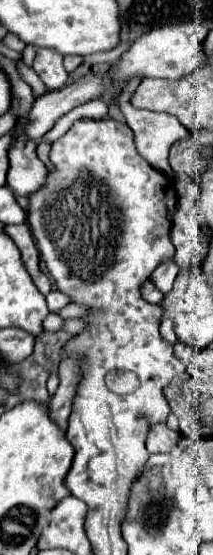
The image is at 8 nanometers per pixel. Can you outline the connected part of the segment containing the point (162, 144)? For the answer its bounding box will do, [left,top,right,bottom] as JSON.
[120,76,190,178]

